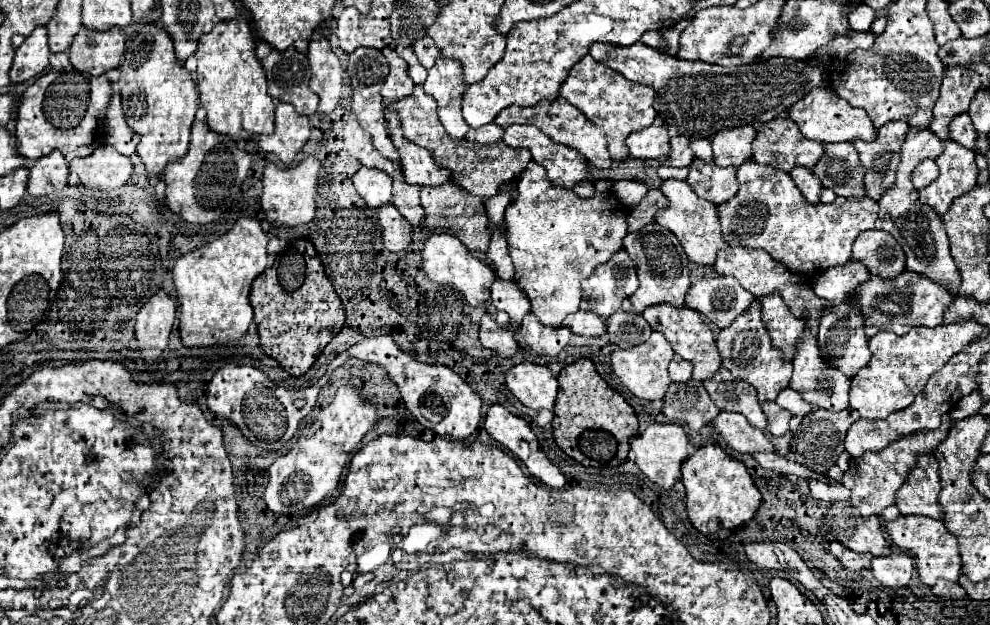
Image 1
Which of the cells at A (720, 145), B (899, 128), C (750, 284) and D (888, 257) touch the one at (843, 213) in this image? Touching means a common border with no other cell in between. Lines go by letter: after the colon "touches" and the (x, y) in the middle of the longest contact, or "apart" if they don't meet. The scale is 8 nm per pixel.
A: touches (744, 163)
B: touches (870, 199)
C: touches (773, 259)
D: touches (854, 241)

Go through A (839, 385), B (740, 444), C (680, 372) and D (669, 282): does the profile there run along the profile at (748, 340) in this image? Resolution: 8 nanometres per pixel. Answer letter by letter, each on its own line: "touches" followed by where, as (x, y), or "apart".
A: touches (791, 374)
B: apart
C: apart
D: apart

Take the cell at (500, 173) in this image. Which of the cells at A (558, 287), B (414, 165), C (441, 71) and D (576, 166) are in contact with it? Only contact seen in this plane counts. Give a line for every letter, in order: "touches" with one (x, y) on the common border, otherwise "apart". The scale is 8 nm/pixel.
A: touches (523, 170)
B: touches (418, 145)
C: touches (437, 115)
D: touches (518, 147)

